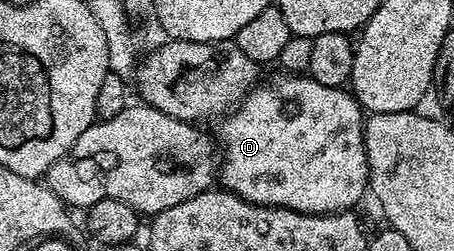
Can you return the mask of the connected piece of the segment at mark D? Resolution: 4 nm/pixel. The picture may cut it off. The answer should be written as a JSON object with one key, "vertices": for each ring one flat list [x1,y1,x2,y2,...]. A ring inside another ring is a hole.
{"vertices":[[278,73,275,79,270,79,267,83,265,81,259,82,254,90,234,108,233,112,221,120,221,123,222,128,218,131,219,137,222,138,222,147,220,143,220,183,225,190,238,195,244,201,265,207,283,207,309,215,334,215,338,211,349,211,357,208,356,205,361,201,362,194,364,196,367,194,370,170,366,160,364,137,362,136,364,112,362,106,349,90,320,85,320,81,311,79,306,73]]}

